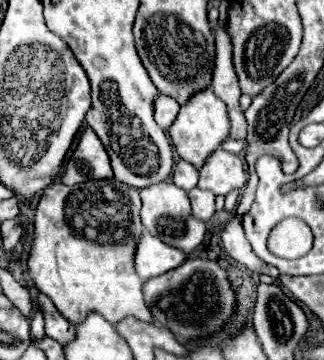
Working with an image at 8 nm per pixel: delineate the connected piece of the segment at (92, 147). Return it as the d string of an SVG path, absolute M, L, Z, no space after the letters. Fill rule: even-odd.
M86 127L80 135L76 149L64 163L64 173L60 175L64 185L76 185L90 179L110 179L112 167L104 145L98 141L92 127Z

